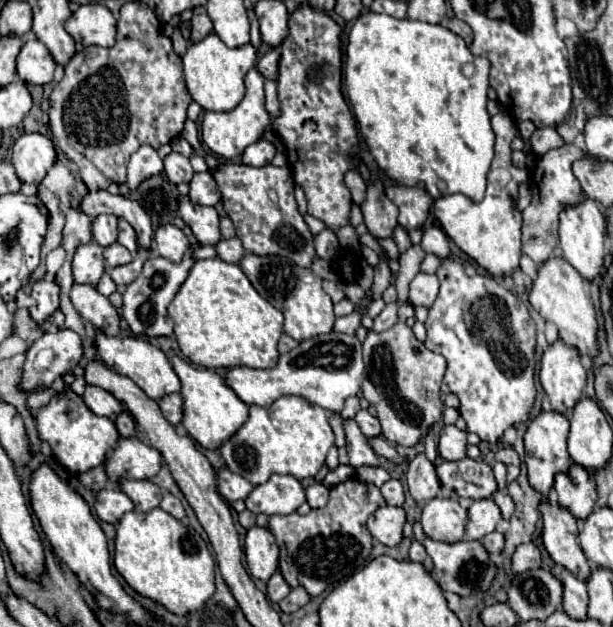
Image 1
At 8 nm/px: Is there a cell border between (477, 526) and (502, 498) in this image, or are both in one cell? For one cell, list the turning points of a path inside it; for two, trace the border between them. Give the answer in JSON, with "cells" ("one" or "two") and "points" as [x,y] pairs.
{"cells":"two","points":[[491,498],[494,500],[494,503],[496,503],[496,505],[498,505],[498,507],[500,508],[503,521]]}

